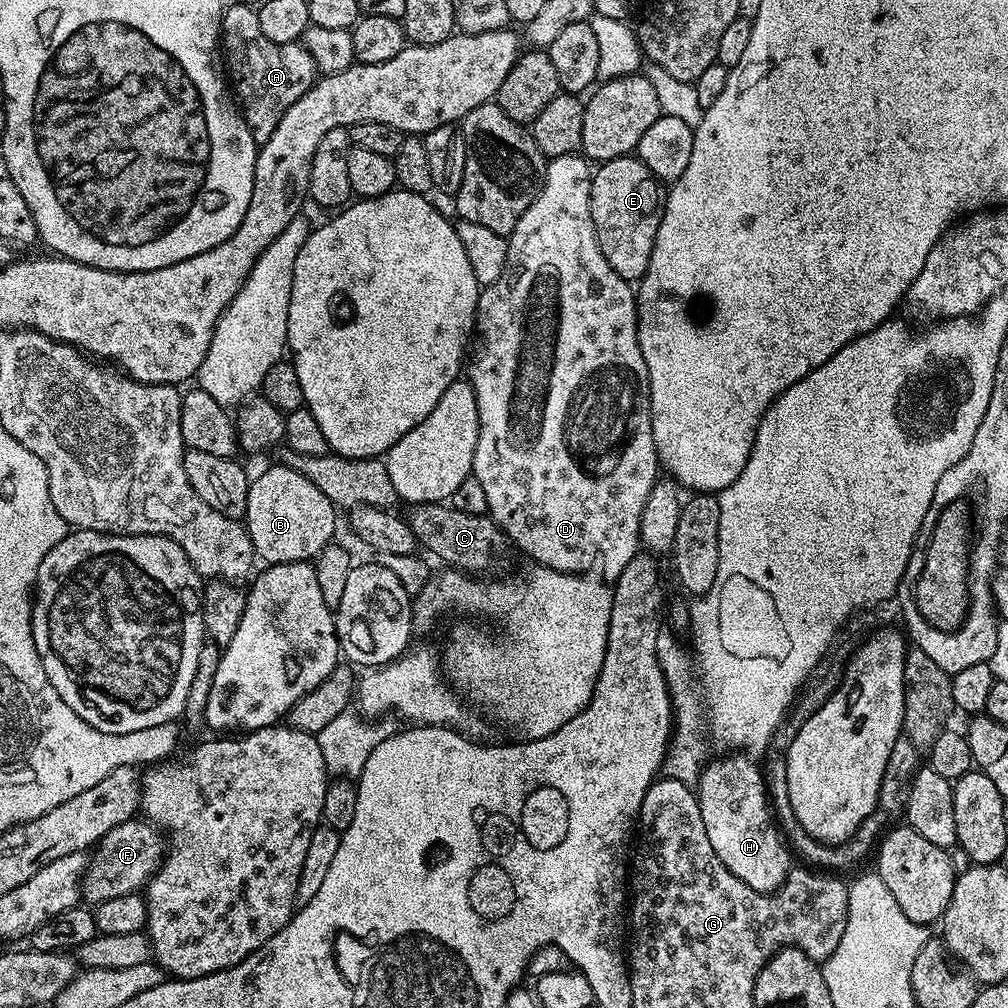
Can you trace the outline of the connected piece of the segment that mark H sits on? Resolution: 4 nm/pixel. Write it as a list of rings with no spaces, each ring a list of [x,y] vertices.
[[[744,754],[725,756],[728,756],[725,760],[709,759],[698,781],[706,835],[710,838],[710,846],[714,846],[714,854],[722,858],[722,866],[726,866],[734,878],[742,878],[750,890],[773,892],[788,879],[790,848],[774,819],[761,765]]]

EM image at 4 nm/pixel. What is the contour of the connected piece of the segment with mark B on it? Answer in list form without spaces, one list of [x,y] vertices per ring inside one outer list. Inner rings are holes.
[[[273,464],[273,468],[266,469],[248,486],[243,523],[252,540],[252,549],[268,566],[293,564],[299,560],[315,561],[320,551],[333,543],[338,509],[314,482],[310,482],[310,478],[302,478],[298,470],[287,468],[285,464]]]

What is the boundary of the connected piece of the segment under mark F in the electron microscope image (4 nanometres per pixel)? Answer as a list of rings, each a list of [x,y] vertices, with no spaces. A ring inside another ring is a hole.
[[[133,818],[122,822],[122,826],[114,826],[114,830],[102,837],[91,853],[80,886],[83,903],[97,906],[112,898],[134,895],[147,889],[148,881],[156,875],[165,855],[165,837],[147,819]]]

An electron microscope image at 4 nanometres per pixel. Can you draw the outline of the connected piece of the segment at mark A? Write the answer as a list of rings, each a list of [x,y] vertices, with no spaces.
[[[229,3],[220,19],[222,56],[226,61],[226,76],[231,91],[238,101],[246,126],[257,145],[264,144],[274,134],[274,126],[282,114],[318,79],[314,58],[304,49],[303,43],[279,44],[270,42],[258,26],[258,14],[253,5]]]

